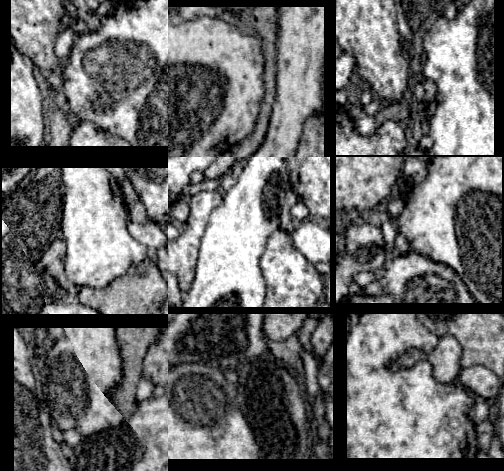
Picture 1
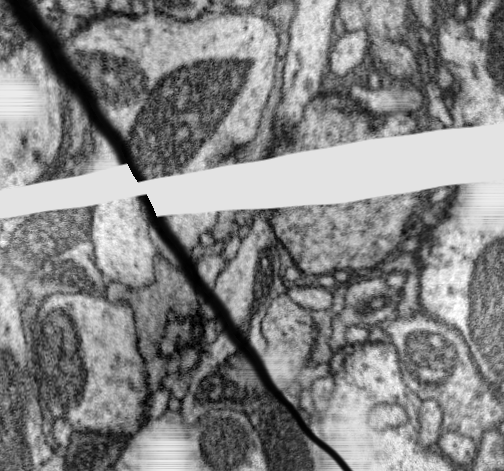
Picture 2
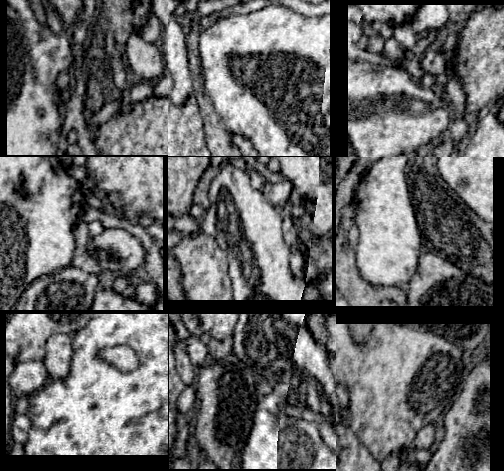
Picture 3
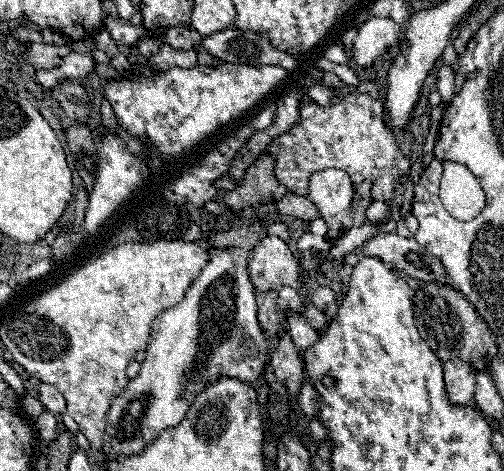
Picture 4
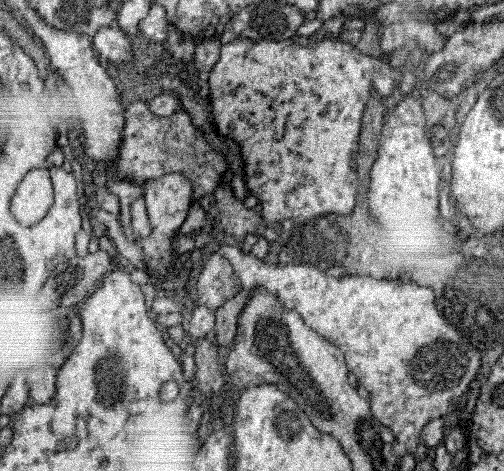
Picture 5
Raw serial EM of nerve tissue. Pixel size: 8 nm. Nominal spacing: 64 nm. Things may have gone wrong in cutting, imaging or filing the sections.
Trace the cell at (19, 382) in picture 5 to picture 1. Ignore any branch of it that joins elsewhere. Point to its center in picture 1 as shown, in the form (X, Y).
(485, 383)

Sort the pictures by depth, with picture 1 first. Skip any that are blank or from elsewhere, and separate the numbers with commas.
1, 2, 3, 4, 5

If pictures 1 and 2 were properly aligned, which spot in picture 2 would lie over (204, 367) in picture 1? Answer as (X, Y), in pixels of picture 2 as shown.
(229, 410)

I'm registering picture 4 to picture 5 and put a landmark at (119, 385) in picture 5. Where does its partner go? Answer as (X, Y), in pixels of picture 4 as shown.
(381, 377)

